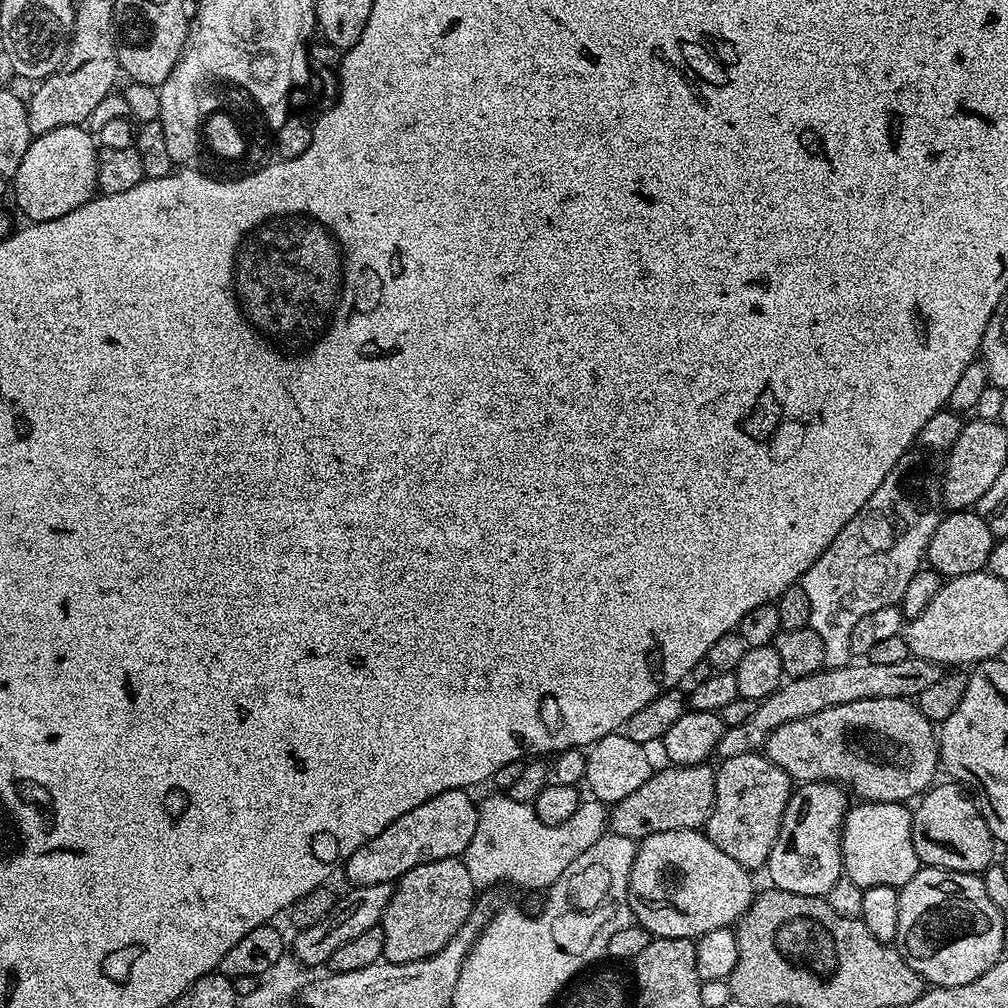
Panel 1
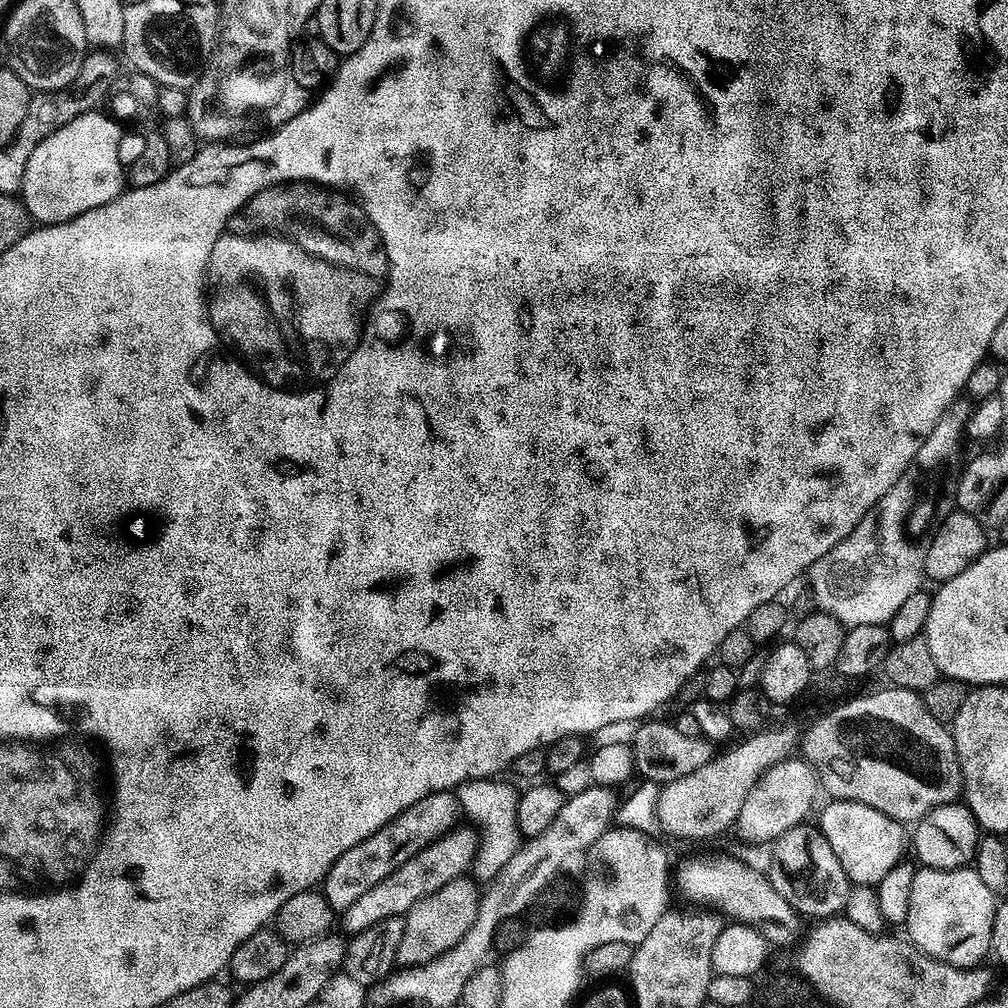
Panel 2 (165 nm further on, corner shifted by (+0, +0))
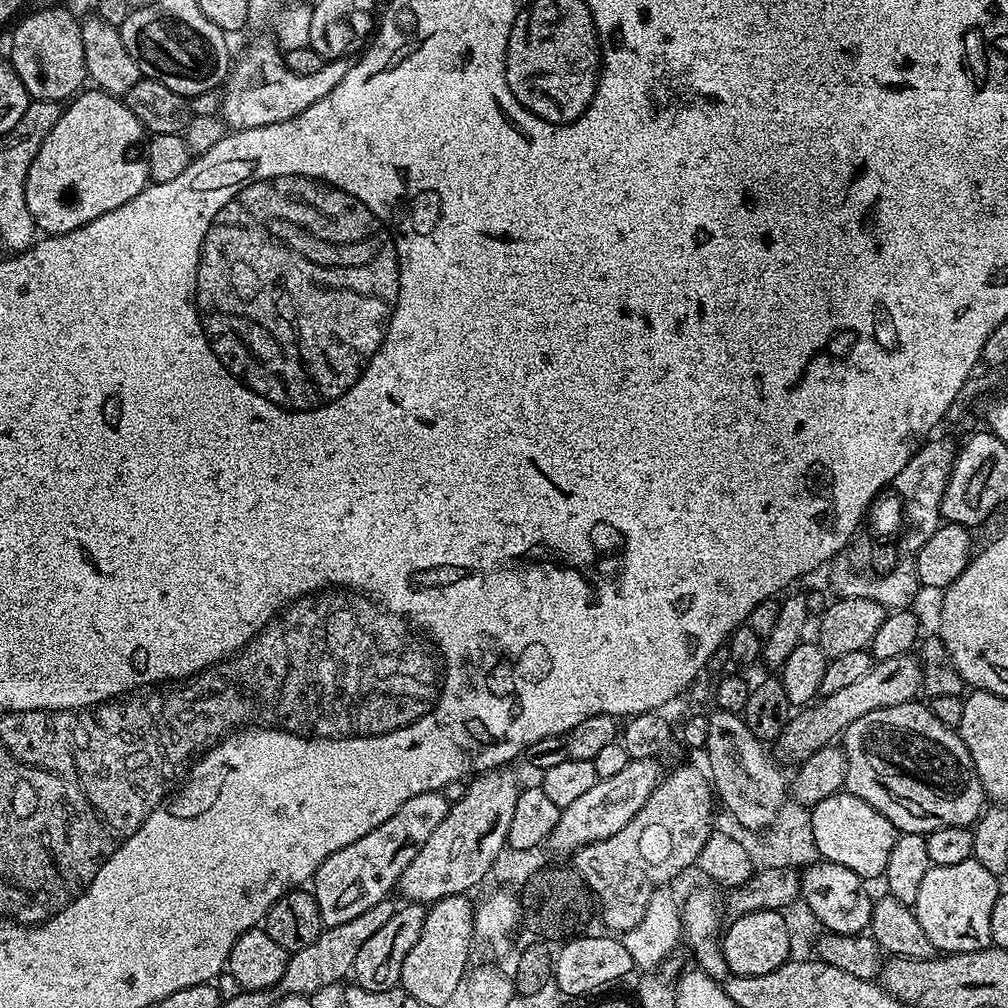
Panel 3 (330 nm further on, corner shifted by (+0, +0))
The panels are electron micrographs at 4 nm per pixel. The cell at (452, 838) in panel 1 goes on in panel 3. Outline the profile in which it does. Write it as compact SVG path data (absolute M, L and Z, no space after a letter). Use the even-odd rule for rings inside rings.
M441 791L418 794L402 806L382 826L374 826L370 834L362 834L358 842L342 846L326 862L322 862L314 877L314 895L318 902L324 928L333 928L350 918L358 918L362 910L370 910L379 900L385 899L388 892L397 887L402 870L414 862L420 847L430 838L434 826L446 818L450 804Z

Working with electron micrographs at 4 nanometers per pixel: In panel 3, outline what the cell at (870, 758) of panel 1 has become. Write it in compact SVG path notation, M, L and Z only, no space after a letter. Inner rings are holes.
M911 700L898 706L882 706L882 710L870 710L870 714L862 714L862 718L846 726L842 733L842 751L846 758L844 788L850 795L874 806L874 810L885 816L900 834L927 834L943 828L968 828L980 819L985 807L984 787L959 731L938 722L931 707L927 703L920 703Z

